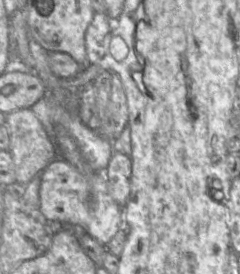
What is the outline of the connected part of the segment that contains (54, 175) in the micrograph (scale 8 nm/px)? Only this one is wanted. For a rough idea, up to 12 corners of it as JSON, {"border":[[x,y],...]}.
{"border":[[61,158],[41,172],[46,220],[80,226],[101,245],[124,228],[104,172]]}

